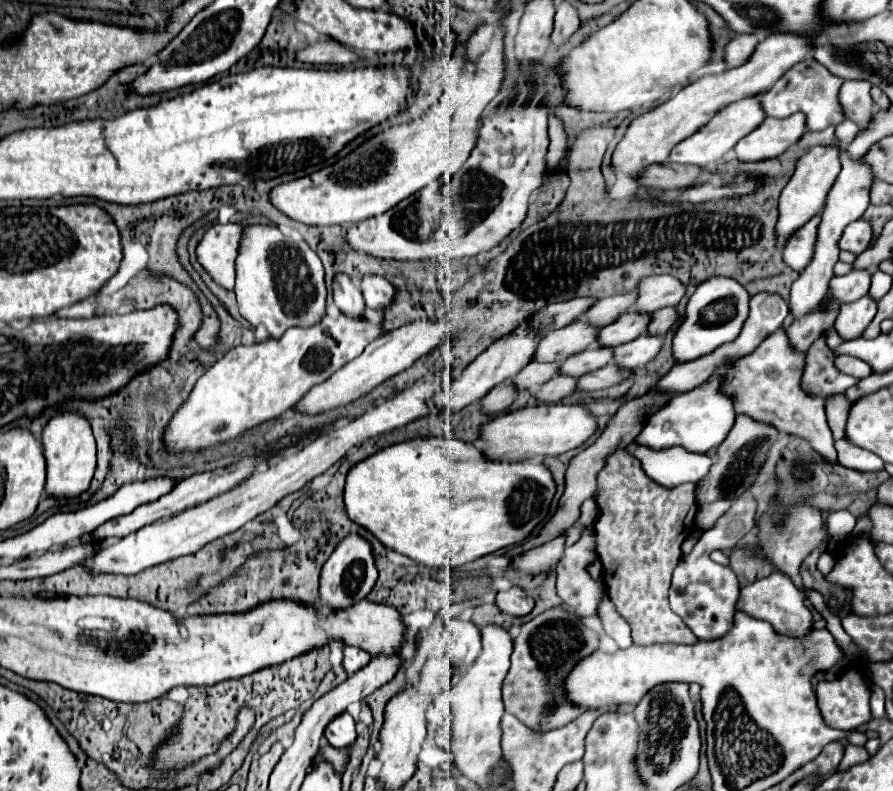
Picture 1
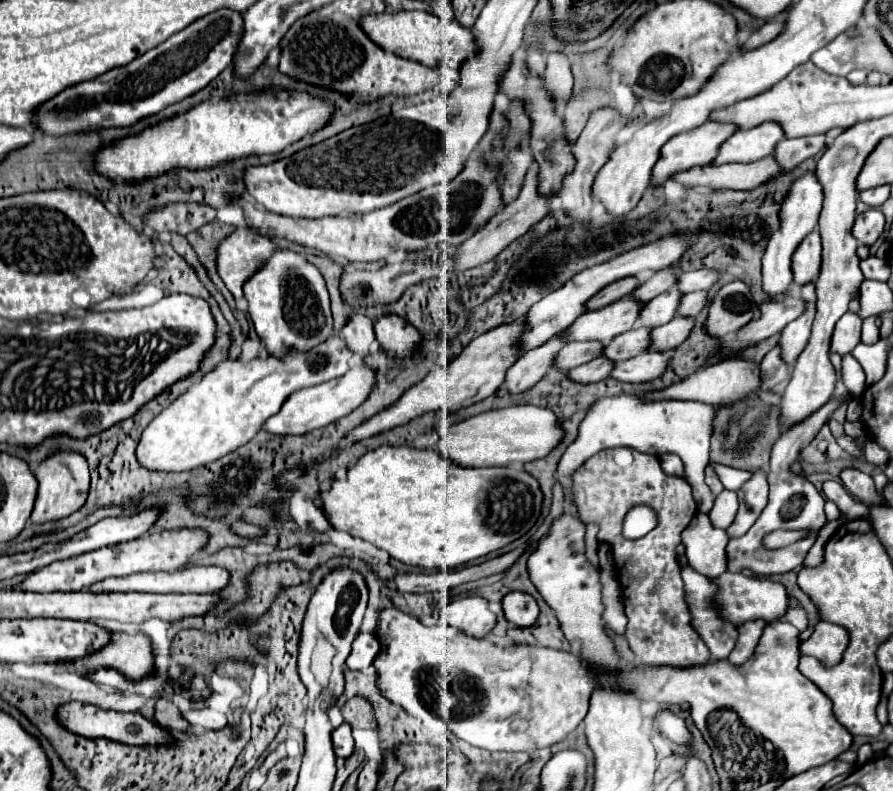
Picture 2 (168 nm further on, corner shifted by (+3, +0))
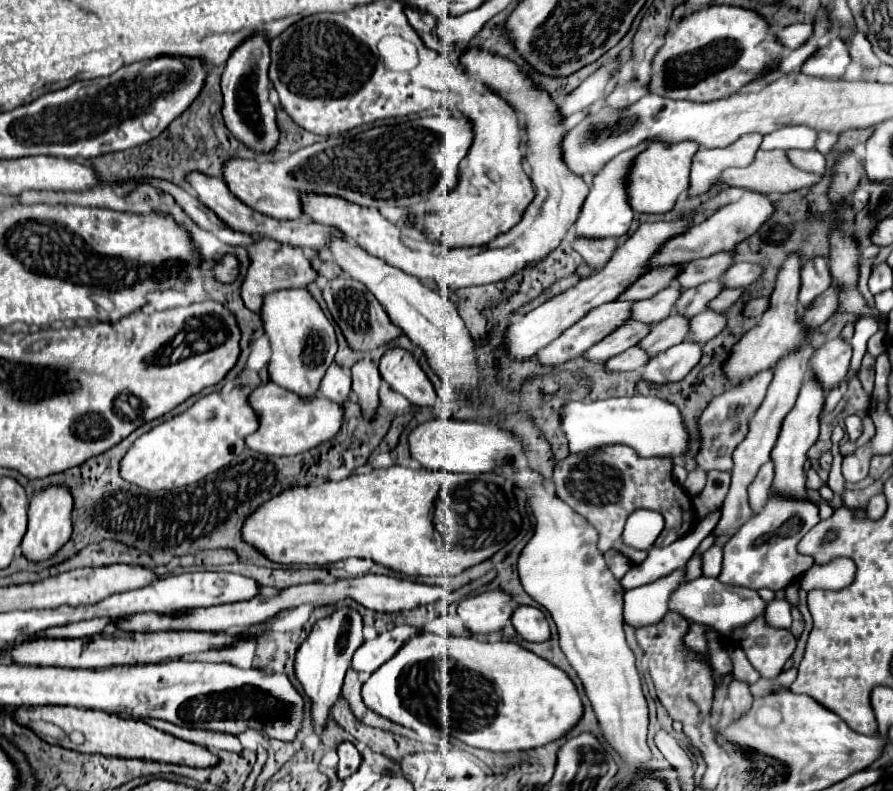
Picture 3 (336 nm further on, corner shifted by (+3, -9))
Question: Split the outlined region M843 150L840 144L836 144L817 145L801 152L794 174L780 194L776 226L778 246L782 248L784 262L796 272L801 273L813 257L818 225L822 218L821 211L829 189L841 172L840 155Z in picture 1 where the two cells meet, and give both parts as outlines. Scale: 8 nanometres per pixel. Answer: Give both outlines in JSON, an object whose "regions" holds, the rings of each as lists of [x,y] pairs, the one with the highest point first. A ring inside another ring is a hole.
{"regions":[[[[840,144],[817,145],[801,152],[794,174],[789,183],[783,187],[779,198],[776,232],[778,246],[782,248],[786,240],[796,232],[801,225],[808,222],[815,214],[822,211],[829,189],[833,186],[839,172],[841,172],[841,160],[844,148]]],[[[822,213],[815,214],[808,222],[791,234],[781,249],[784,262],[791,269],[801,273],[809,264],[814,254],[814,244],[817,238],[818,225],[821,222]]]]}

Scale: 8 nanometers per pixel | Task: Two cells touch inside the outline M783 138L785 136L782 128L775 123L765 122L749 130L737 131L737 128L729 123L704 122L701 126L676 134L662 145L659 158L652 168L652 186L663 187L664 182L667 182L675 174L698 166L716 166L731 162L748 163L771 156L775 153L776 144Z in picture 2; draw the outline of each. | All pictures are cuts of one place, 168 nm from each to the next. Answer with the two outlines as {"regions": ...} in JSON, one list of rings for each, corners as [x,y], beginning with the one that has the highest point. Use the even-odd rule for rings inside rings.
{"regions":[[[[707,121],[701,126],[696,126],[685,132],[676,134],[673,138],[662,145],[659,158],[652,168],[652,186],[663,187],[664,182],[671,179],[675,174],[691,170],[698,166],[711,165],[712,160],[718,154],[719,145],[732,134],[737,132],[737,128],[732,124],[721,124],[715,121]]],[[[765,122],[750,128],[737,131],[719,145],[718,154],[711,165],[731,162],[748,163],[771,156],[775,153],[776,144],[783,140],[782,128],[778,124]]]]}

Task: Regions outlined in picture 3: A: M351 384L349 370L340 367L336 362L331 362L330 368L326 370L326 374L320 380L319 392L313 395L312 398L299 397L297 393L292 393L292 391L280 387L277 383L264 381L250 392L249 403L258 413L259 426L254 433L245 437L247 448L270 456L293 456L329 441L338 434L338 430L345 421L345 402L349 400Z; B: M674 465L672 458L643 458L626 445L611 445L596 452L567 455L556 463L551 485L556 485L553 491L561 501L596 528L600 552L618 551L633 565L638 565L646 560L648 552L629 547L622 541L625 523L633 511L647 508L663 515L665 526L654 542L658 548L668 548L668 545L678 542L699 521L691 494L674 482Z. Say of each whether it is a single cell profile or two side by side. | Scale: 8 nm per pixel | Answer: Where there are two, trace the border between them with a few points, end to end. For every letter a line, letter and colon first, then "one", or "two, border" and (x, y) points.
A: two, border (317, 393), (330, 400), (344, 404)
B: one

